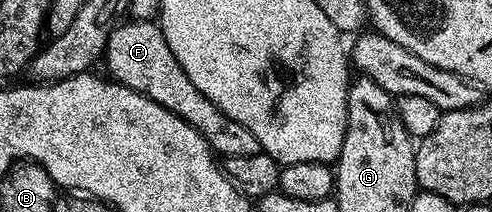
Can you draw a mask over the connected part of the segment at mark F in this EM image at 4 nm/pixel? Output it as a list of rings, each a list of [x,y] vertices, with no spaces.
[[[135,18],[129,21],[129,24],[117,23],[104,51],[103,59],[106,64],[108,60],[111,79],[158,102],[158,106],[166,106],[166,110],[190,122],[190,126],[194,126],[194,130],[206,138],[213,152],[221,157],[249,156],[261,152],[258,138],[254,138],[246,126],[234,122],[234,118],[226,118],[226,114],[222,114],[222,110],[218,110],[218,106],[214,106],[214,102],[210,102],[210,98],[206,98],[206,94],[202,94],[202,90],[198,90],[198,86],[186,78],[186,70],[178,66],[178,58],[174,58],[174,50],[170,50],[159,23]]]

